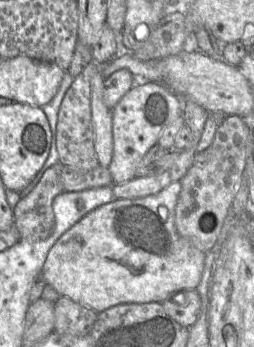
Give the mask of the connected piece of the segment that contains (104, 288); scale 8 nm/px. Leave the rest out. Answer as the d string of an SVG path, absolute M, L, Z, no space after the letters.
M176 181L169 184L156 194L135 199L115 199L114 201L103 204L86 214L71 228L64 232L50 248L40 274L46 285L50 285L60 297L69 298L74 302L92 309L96 313L103 312L104 310L119 304L150 302L161 303L173 293L181 290L195 289L201 280L206 254L197 249L189 240L181 237L176 230L175 206L180 191L181 183Z

